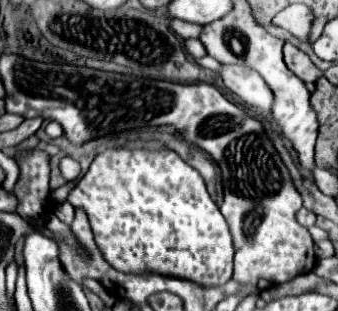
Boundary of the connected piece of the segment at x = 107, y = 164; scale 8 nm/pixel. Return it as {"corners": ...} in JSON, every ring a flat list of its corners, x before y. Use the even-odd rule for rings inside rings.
{"corners":[[105,150,97,154,85,178,70,192,68,202,73,208,85,210,103,258,119,272,173,276,191,280,203,288,215,288,231,280,233,242,227,222,211,200,201,174,187,166,173,150]]}

